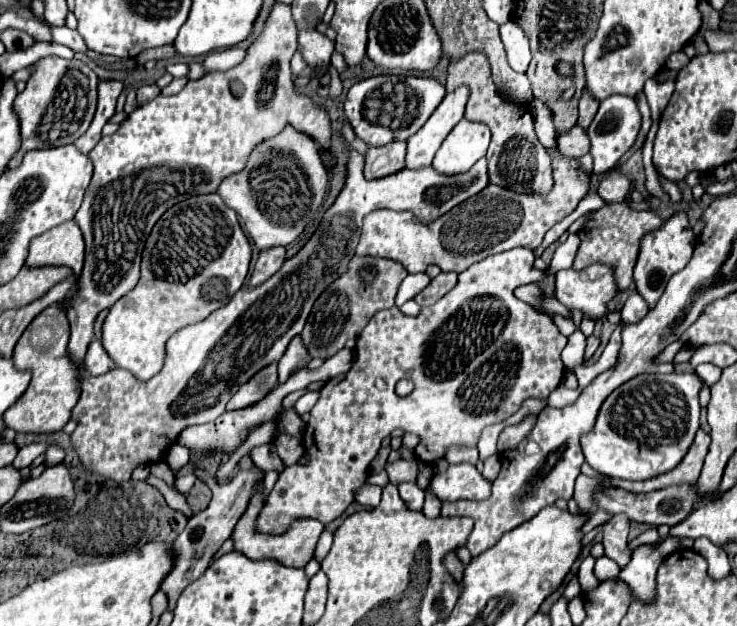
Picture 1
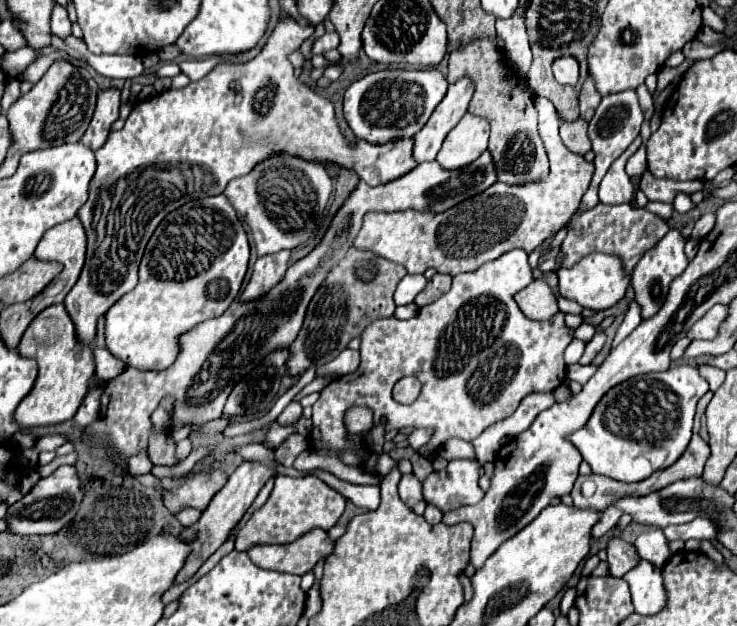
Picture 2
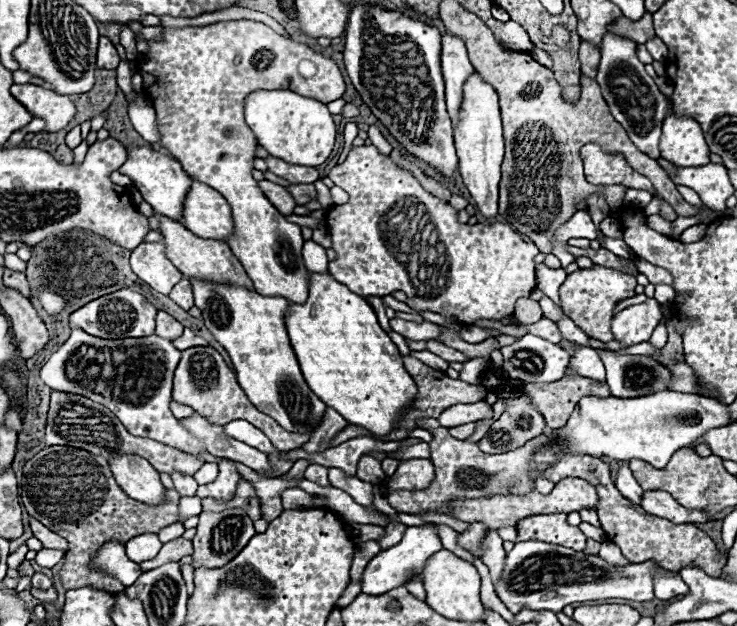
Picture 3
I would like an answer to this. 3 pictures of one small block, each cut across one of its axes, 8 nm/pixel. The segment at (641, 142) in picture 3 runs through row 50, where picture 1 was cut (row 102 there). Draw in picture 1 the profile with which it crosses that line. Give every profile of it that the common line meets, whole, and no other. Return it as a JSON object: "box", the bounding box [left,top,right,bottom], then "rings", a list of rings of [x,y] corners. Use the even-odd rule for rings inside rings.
{"box":[588,94,642,174],"rings":[[[614,94],[614,96],[608,96],[606,100],[600,102],[600,108],[598,108],[596,116],[588,128],[588,136],[592,142],[590,154],[594,158],[594,172],[602,174],[602,172],[612,170],[618,164],[618,160],[636,142],[636,136],[640,132],[640,122],[642,122],[640,110],[638,110],[636,100],[630,96]]]}

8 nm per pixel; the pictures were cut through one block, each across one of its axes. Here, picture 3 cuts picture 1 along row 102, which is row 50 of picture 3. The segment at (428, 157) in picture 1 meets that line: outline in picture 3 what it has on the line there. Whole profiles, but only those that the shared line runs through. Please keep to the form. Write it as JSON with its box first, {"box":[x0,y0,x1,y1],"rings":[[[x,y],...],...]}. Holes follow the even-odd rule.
{"box":[442,30,474,120],"rings":[[[448,30],[442,32],[442,72],[444,72],[444,84],[446,84],[446,104],[448,104],[448,114],[452,120],[458,118],[458,110],[462,104],[462,86],[468,78],[468,74],[474,72],[466,46],[460,38],[454,38]]]}

